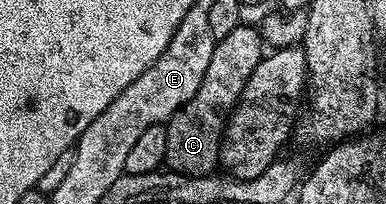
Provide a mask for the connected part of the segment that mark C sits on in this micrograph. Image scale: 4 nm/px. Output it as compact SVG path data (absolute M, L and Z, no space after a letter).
M241 22L226 38L216 42L214 58L206 69L206 78L198 86L198 94L186 102L172 115L166 127L166 164L171 171L185 172L191 176L207 176L217 171L220 164L220 143L224 141L225 117L240 103L242 90L254 74L254 66L266 54L266 43L259 27L251 28L248 22Z

